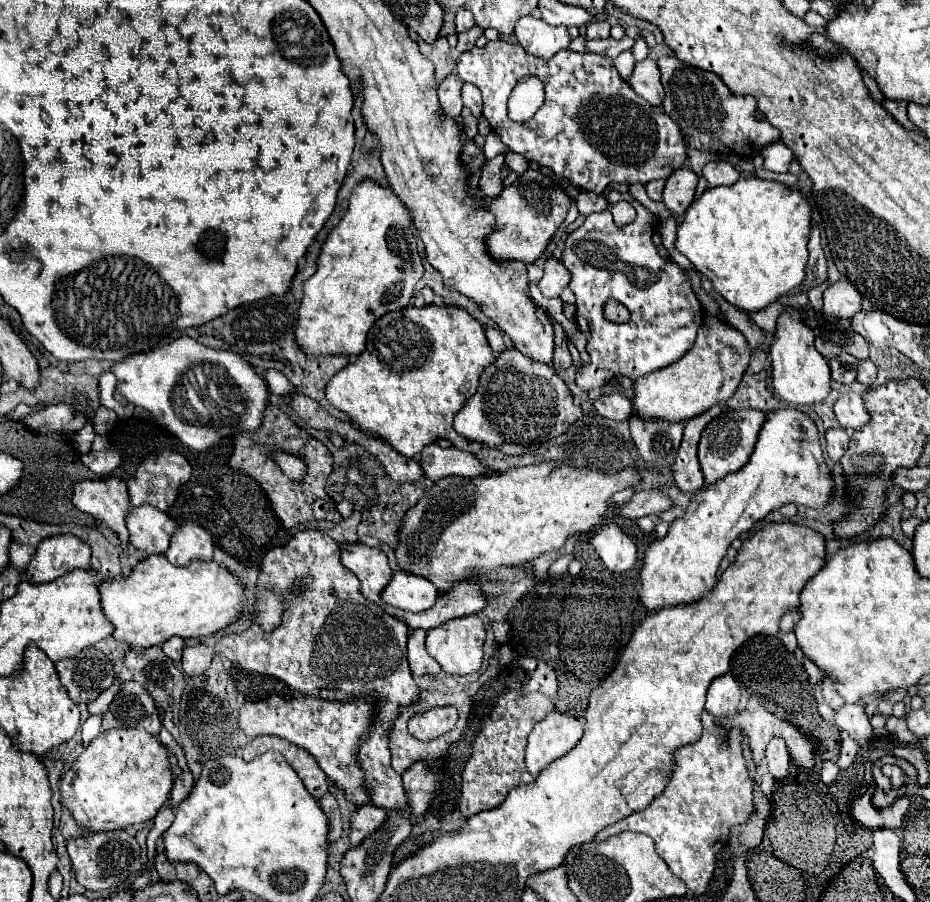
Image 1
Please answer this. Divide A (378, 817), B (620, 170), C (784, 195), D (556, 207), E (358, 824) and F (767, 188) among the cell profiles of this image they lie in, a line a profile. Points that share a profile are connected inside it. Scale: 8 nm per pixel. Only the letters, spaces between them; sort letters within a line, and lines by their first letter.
A E
B
C F
D

